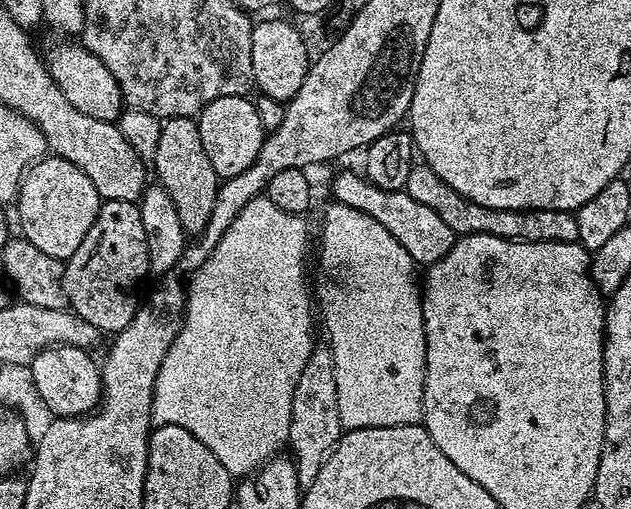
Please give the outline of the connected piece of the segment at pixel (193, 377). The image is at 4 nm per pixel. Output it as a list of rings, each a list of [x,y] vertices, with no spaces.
[[[264,194],[253,198],[237,218],[233,218],[233,226],[225,230],[225,238],[217,242],[213,254],[190,277],[187,284],[187,307],[183,309],[183,325],[177,338],[169,346],[165,358],[161,362],[161,370],[157,370],[157,382],[153,390],[153,406],[151,407],[151,423],[158,426],[181,426],[181,430],[189,430],[197,442],[202,442],[213,450],[217,462],[229,470],[232,478],[246,478],[259,471],[268,460],[272,459],[286,445],[291,421],[291,403],[293,402],[293,386],[297,386],[297,378],[301,378],[301,370],[305,362],[309,362],[309,354],[313,347],[311,341],[311,300],[307,297],[307,284],[303,281],[303,259],[307,256],[307,224],[303,216],[294,216],[285,210],[273,206]]]

